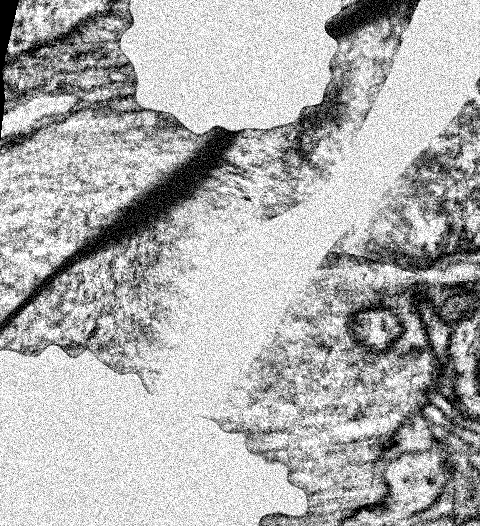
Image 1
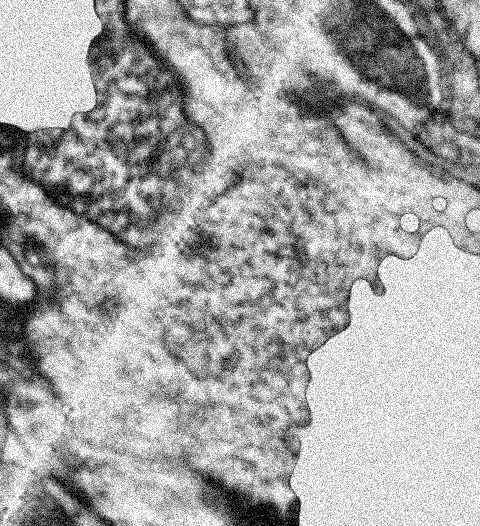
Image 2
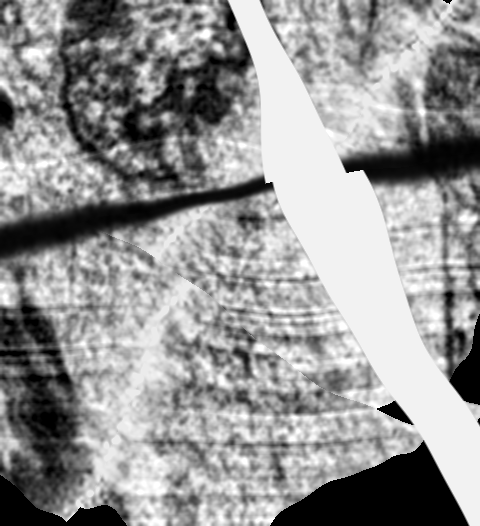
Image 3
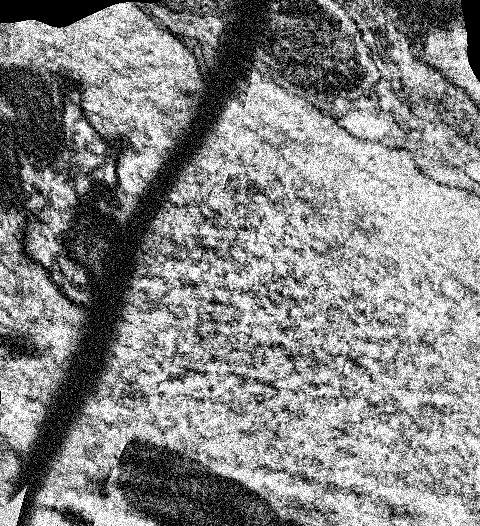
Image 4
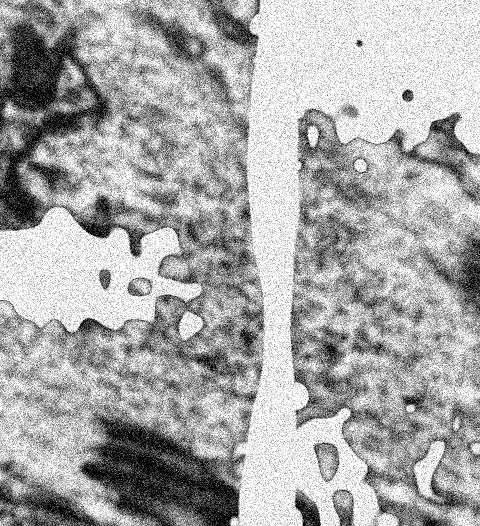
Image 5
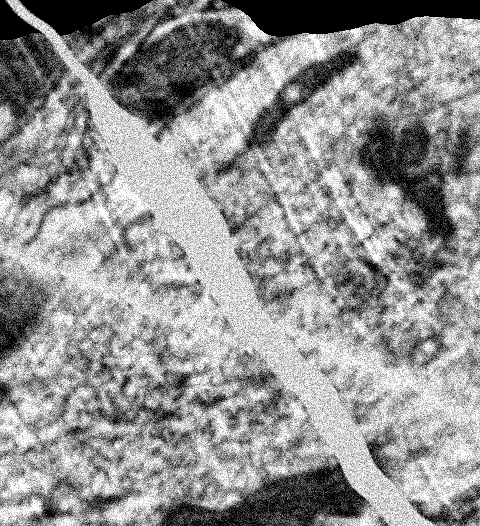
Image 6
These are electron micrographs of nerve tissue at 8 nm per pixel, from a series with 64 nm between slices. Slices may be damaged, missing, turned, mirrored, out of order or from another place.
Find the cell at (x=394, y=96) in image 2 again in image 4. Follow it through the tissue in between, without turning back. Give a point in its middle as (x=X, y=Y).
(x=310, y=39)

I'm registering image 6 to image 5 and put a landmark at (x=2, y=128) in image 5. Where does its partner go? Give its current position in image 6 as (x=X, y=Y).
(x=441, y=195)

